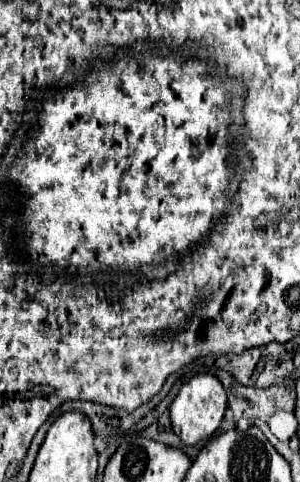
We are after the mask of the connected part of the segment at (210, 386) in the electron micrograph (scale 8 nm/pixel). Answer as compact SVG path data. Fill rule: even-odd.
M210 373L196 375L178 391L176 399L170 405L172 429L182 439L182 443L196 445L198 441L202 441L204 437L210 437L220 427L226 407L228 407L228 399L222 383Z

